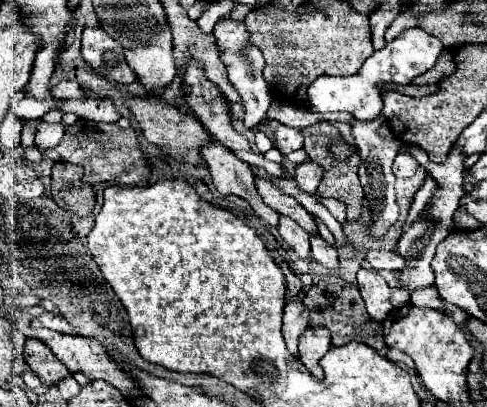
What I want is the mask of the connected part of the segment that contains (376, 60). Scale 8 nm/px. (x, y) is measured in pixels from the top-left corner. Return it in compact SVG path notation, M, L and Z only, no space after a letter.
M420 28L404 30L396 40L388 42L382 50L376 50L356 74L344 76L344 78L334 78L334 76L316 78L316 82L312 82L308 88L310 110L320 112L320 114L350 112L360 122L376 120L382 114L382 104L384 104L382 90L378 88L378 84L382 84L382 82L390 82L390 84L398 84L398 86L412 84L412 80L416 76L428 72L436 64L442 50L444 50L444 46L440 40L436 40L436 36L426 34Z

